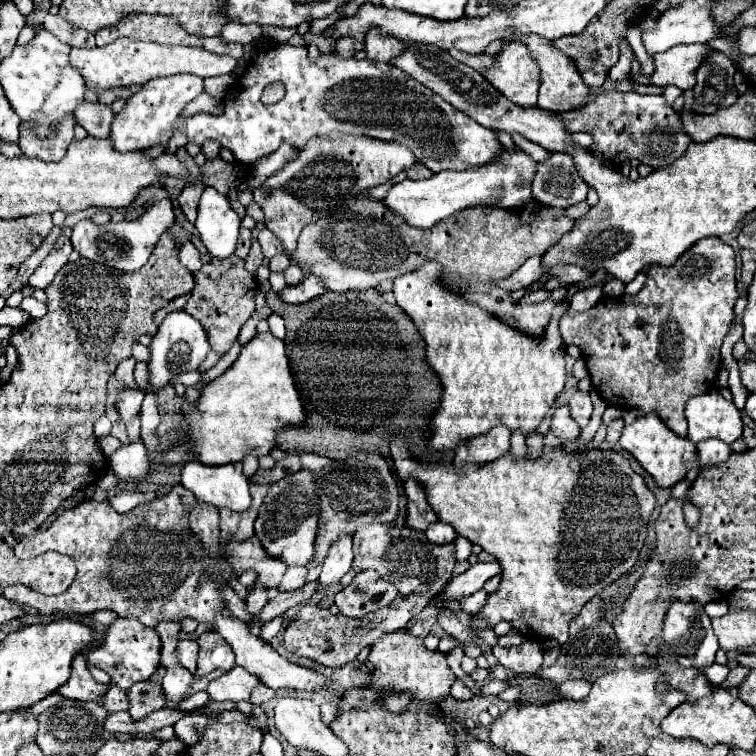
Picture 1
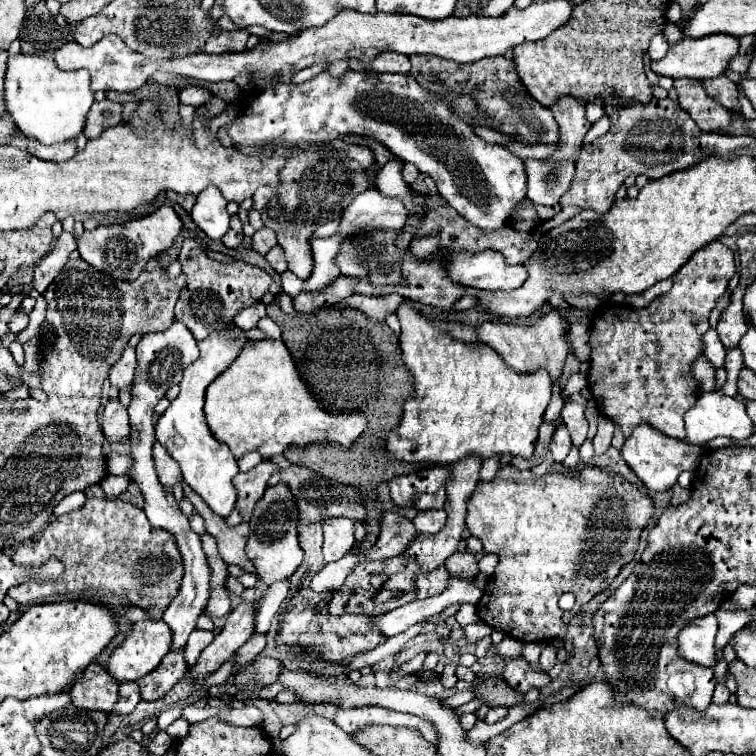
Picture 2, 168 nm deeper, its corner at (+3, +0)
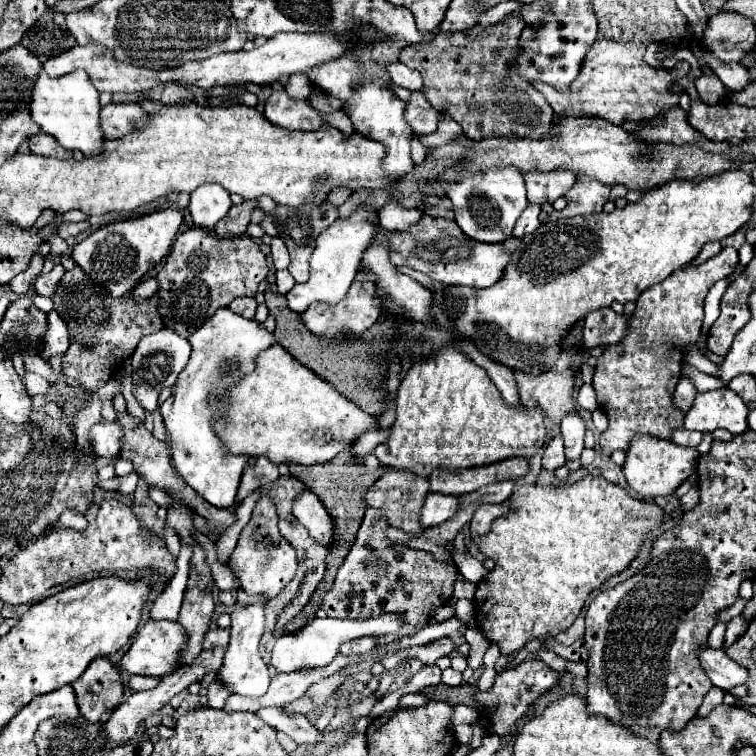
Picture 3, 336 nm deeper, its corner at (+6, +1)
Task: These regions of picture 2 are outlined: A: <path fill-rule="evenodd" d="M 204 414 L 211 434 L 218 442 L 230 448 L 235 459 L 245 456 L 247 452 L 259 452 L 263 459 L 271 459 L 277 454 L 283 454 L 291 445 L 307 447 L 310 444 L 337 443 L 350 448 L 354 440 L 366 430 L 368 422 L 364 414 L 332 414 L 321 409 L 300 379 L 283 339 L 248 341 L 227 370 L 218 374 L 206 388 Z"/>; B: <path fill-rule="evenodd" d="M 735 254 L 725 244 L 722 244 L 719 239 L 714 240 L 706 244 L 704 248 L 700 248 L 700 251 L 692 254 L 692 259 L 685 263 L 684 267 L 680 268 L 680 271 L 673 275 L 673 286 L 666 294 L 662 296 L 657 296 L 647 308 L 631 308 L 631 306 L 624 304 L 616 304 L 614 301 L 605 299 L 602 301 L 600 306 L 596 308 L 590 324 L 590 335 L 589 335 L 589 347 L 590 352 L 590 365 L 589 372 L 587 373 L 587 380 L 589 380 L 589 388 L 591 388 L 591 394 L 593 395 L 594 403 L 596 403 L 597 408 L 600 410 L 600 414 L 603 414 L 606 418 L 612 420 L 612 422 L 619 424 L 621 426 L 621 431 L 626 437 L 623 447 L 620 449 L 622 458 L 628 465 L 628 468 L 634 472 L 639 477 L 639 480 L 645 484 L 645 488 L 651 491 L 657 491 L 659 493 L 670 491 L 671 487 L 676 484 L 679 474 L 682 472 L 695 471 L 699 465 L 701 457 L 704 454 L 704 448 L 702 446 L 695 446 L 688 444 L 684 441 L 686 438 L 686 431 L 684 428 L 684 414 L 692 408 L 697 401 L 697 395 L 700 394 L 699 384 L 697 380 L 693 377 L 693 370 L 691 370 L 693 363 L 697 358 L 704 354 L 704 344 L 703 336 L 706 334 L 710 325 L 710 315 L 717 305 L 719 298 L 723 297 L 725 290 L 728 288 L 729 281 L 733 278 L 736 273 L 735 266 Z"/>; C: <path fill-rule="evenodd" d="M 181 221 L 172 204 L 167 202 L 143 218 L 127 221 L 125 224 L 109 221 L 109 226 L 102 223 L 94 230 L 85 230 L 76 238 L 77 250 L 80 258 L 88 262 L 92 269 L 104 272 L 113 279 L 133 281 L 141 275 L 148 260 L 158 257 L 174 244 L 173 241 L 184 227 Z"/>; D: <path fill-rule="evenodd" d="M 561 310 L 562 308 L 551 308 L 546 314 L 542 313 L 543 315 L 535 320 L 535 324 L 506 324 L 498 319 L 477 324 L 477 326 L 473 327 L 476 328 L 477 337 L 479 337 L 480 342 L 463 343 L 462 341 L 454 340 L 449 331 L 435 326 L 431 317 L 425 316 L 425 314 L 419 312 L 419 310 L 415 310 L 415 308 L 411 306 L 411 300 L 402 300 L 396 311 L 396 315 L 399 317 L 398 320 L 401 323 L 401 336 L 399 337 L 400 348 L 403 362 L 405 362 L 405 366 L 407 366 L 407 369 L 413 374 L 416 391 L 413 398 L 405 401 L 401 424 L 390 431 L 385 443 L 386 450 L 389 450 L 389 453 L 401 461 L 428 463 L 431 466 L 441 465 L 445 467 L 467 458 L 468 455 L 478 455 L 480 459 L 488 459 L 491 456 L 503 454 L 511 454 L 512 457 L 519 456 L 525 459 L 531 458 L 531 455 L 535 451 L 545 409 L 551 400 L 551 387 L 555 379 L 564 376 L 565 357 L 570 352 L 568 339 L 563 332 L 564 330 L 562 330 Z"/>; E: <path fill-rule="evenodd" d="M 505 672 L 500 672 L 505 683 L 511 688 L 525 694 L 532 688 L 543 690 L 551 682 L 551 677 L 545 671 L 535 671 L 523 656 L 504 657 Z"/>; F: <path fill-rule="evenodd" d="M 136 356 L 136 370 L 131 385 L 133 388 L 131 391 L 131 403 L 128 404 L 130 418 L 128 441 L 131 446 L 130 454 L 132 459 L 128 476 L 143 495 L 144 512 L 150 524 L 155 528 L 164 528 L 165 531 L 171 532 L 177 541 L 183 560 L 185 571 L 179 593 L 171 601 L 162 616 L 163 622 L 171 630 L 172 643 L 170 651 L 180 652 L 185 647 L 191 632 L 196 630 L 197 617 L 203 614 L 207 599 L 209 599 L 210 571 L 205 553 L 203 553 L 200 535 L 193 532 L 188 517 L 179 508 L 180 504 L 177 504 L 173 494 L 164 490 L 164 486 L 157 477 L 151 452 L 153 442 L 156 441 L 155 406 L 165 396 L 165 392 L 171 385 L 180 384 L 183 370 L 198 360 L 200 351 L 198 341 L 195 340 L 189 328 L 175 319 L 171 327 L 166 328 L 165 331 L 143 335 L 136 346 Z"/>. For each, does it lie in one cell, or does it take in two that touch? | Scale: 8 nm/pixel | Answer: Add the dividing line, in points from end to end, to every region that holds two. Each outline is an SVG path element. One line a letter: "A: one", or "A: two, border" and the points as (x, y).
A: one
B: two, border (626, 437), (641, 422), (648, 423), (673, 438), (683, 440)
C: one
D: two, border (480, 341), (491, 346), (515, 371), (527, 374), (543, 366), (549, 376), (554, 379)
E: one
F: one

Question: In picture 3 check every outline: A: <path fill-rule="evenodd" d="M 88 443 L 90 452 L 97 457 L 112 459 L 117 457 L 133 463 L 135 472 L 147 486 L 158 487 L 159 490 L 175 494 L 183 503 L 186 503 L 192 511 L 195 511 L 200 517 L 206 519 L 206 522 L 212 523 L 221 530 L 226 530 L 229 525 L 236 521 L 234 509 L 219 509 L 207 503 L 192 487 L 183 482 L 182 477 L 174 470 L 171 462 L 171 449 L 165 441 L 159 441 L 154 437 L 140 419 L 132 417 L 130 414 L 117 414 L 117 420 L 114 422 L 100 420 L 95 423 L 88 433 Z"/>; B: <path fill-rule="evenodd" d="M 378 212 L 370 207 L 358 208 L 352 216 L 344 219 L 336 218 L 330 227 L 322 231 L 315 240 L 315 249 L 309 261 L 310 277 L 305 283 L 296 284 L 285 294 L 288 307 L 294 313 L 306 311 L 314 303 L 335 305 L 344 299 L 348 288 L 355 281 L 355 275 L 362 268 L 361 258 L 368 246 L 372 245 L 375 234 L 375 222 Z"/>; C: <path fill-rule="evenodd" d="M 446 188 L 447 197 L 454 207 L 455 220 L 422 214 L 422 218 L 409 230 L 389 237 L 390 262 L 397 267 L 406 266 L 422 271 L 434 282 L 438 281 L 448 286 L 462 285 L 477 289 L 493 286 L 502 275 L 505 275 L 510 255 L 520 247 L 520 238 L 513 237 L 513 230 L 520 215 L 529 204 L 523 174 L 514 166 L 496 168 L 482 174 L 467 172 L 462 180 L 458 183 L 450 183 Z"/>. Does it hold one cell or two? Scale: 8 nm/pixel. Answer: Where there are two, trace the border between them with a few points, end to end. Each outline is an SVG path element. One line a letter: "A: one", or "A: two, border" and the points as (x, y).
A: two, border (117, 420), (122, 429), (119, 454)
B: one
C: two, border (455, 220), (455, 223), (466, 234), (480, 242), (501, 242), (506, 238), (512, 237)

